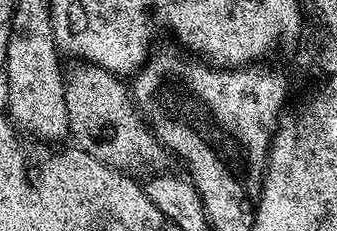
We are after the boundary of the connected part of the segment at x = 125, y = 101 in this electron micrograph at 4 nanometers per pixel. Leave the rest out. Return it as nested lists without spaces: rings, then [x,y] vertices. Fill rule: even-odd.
[[[79,61],[73,65],[64,77],[68,135],[74,139],[73,144],[104,164],[123,171],[158,162],[164,154],[163,146],[139,113],[123,80],[99,65]]]

